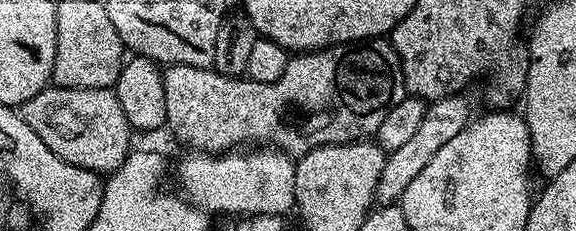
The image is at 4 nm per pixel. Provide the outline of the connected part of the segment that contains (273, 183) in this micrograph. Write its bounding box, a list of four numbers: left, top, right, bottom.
[178,147,295,215]

